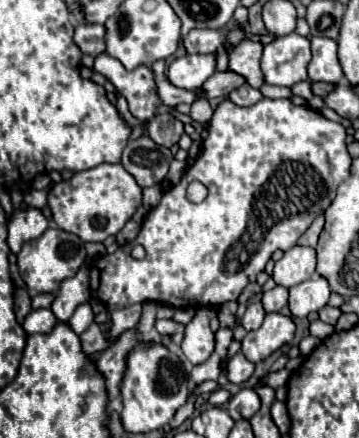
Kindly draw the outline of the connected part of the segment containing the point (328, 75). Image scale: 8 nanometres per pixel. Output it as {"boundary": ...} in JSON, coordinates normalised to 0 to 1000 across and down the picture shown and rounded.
{"boundary":[[[866,84],[872,135],[861,144],[861,180],[939,189],[955,176],[944,135],[939,135],[939,94],[916,84]]]}

